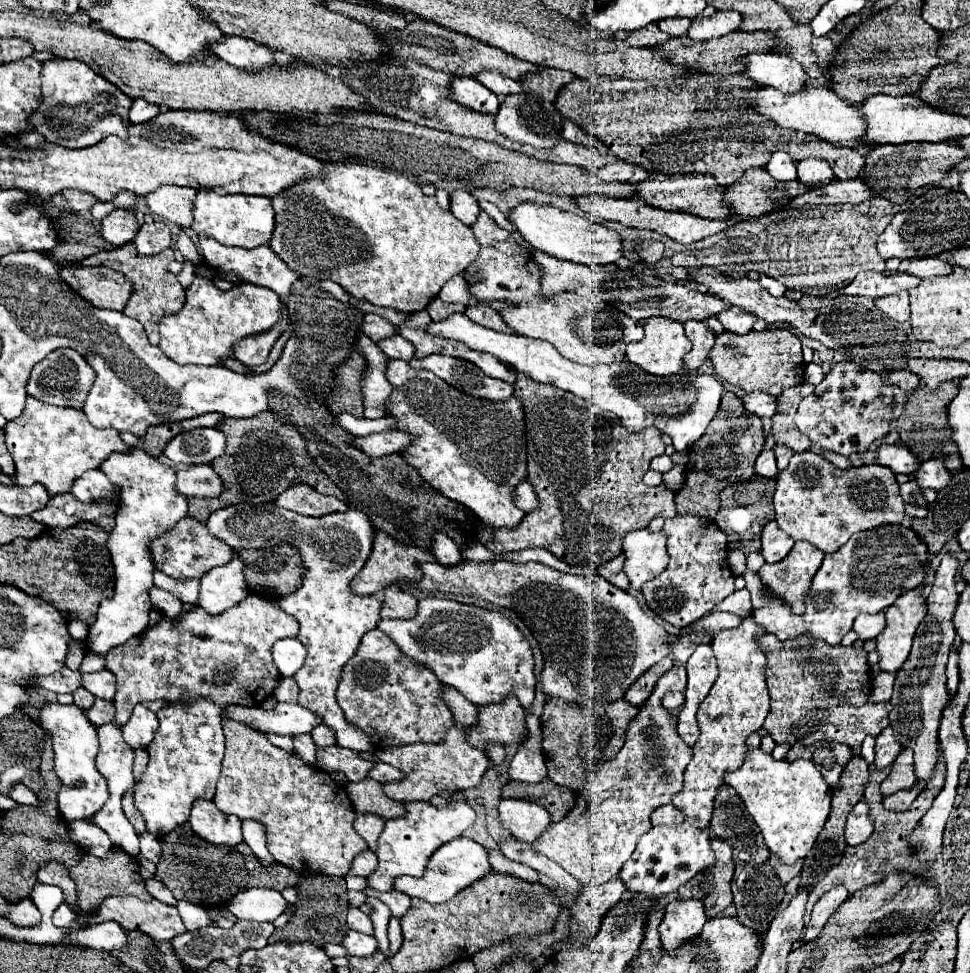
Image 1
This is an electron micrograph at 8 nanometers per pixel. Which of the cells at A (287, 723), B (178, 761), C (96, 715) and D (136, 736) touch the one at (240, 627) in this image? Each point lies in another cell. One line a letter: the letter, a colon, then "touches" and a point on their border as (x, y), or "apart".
A: touches (242, 705)
B: touches (198, 697)
C: touches (114, 711)
D: touches (130, 714)

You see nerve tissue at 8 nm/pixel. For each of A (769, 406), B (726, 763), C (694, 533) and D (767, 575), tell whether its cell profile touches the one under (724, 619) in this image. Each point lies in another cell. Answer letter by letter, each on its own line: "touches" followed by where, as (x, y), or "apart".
A: apart
B: touches (730, 628)
C: touches (696, 621)
D: apart

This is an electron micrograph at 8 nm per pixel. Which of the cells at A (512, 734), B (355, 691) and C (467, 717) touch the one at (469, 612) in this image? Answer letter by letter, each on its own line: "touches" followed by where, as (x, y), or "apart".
A: touches (504, 701)
B: touches (409, 656)
C: touches (462, 694)

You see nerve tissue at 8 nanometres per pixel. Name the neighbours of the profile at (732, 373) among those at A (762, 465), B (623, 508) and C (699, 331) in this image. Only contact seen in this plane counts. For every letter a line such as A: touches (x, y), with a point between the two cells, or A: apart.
A: apart
B: apart
C: touches (713, 346)

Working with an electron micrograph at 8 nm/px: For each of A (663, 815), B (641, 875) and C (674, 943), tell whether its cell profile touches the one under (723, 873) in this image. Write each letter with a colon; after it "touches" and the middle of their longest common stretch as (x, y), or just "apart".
A: apart
B: touches (704, 869)
C: touches (695, 900)

